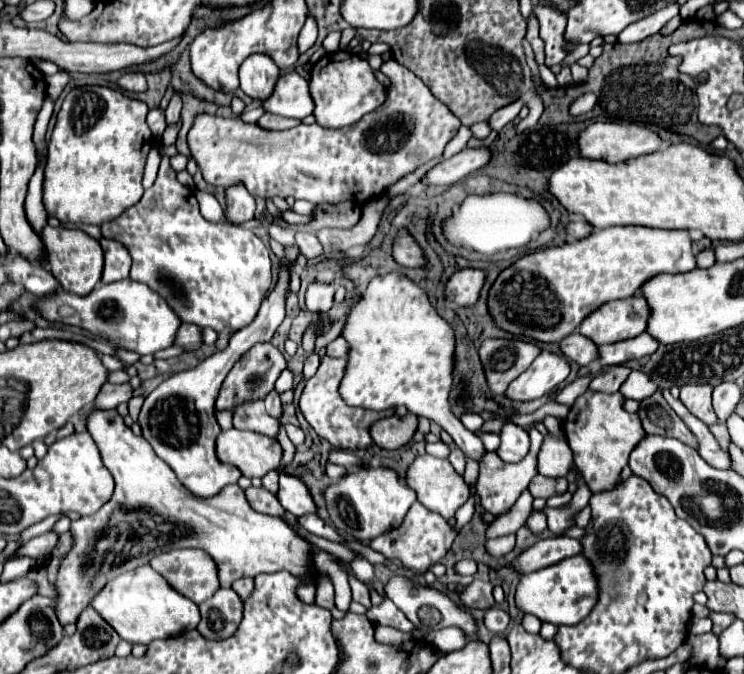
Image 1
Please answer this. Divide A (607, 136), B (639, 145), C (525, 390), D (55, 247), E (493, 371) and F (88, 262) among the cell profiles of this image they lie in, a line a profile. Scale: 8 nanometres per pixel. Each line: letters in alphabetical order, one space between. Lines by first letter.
A B
C
D F
E

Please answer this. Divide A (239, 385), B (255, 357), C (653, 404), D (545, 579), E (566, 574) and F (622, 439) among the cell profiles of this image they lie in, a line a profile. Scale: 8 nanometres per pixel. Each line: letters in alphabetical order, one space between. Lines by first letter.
A B
C
D E
F

